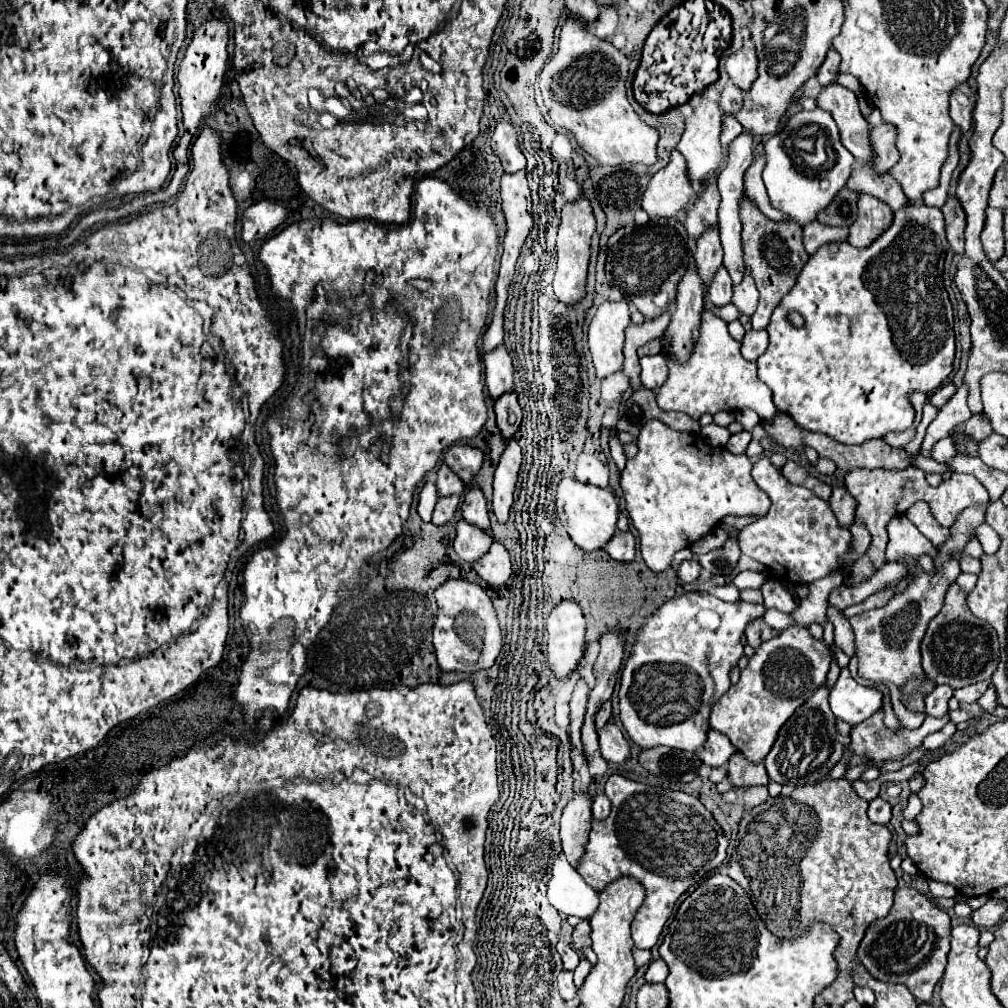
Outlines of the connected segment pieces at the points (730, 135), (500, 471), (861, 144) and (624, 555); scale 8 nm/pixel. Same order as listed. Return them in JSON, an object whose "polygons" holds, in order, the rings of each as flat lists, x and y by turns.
{"polygons":[[[723,116,723,132,721,132,721,146,723,150,729,148,733,138,737,138,743,132,741,124,735,120,735,116]],[[511,438,507,442,507,448,501,454,499,466,495,470,495,480,493,480,493,512,501,524,507,522,509,518,519,464,521,464,521,450,517,440]],[[833,82,829,86,823,86,815,102,837,122,843,146,857,160,869,162,869,158,873,158,873,150,869,146,869,124,859,110,855,92]],[[617,532,605,546,605,552,619,562,633,562,635,558,635,538,631,532]]]}

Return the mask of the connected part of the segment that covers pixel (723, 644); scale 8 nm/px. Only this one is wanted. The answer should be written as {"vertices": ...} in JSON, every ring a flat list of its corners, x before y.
{"vertices":[[687,592,679,598,665,602,639,630,637,642,621,672,619,710,621,722,629,738,643,750,655,746,669,746,681,748,683,752,693,752,701,748,709,732,711,706,717,702,719,696,729,690,729,670,743,656,741,638,745,634,745,628,749,626,749,622,763,618,763,614,763,604,749,604,743,600,731,604,701,592]]}

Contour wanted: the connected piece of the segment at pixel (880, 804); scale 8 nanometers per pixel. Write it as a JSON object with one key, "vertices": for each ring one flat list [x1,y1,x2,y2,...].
{"vertices":[[879,796,879,798,869,802,869,812,867,814,869,814,871,822,889,824,889,820,891,820,891,804]]}

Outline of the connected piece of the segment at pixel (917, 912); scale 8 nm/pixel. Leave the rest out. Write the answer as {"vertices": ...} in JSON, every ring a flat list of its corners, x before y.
{"vertices":[[903,886,895,890,895,902,891,912,875,920,861,940,861,946,857,950,857,958,865,968,883,982,893,984,905,984,917,1002,931,1004,933,990,943,978,947,954,949,954,949,942,951,942,951,924,945,910,935,906,925,894,921,894,915,888]]}

